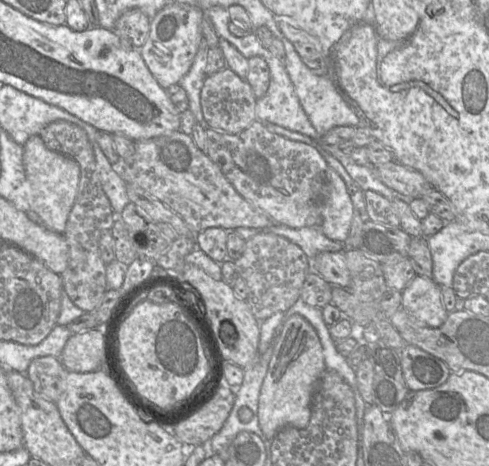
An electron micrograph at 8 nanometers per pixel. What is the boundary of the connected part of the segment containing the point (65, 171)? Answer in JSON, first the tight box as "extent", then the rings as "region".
{"extent":[23,135,79,234],"region":[[[40,135],[31,136],[23,145],[23,164],[32,191],[32,210],[39,215],[44,227],[64,234],[78,193],[79,164],[68,156],[49,150]]]}

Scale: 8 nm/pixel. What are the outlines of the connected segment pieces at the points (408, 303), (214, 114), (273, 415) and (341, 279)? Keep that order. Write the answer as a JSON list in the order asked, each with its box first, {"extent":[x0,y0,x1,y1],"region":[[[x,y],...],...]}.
[{"extent":[401,275,448,327],"region":[[[416,275],[401,291],[403,308],[422,325],[440,327],[448,311],[442,301],[441,286],[432,278]]]},{"extent":[201,66,257,134],"region":[[[227,66],[208,75],[201,90],[201,109],[208,127],[228,134],[240,133],[257,119],[256,101],[249,83]]]},{"extent":[258,314,325,440],"region":[[[300,314],[282,321],[276,329],[273,353],[258,402],[259,426],[268,440],[287,426],[298,429],[308,426],[312,397],[325,370],[323,348],[314,327]]]},{"extent":[312,252,351,286],"region":[[[322,252],[312,260],[312,267],[332,286],[350,286],[351,276],[344,252]]]}]

